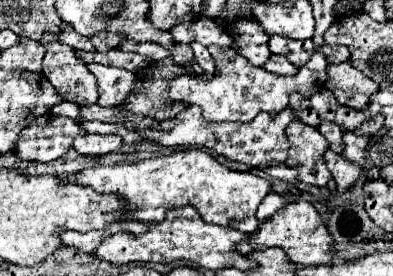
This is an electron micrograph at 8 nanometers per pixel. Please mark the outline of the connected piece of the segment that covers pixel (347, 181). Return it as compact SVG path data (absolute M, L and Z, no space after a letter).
M331 150L325 154L325 162L327 162L329 172L333 174L333 180L337 184L339 194L349 190L363 174L363 170L357 168L357 164L349 164L349 160L345 160L341 154L335 154Z

